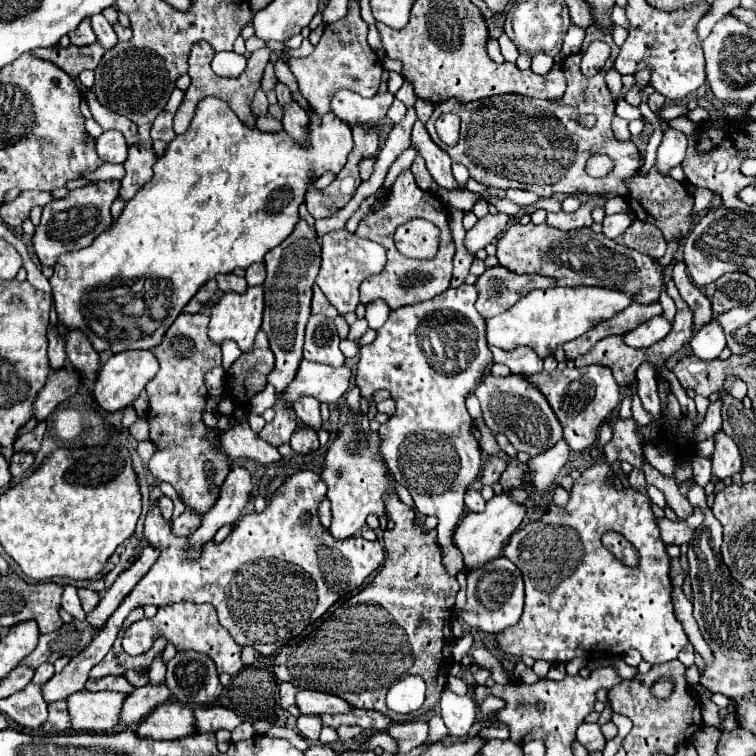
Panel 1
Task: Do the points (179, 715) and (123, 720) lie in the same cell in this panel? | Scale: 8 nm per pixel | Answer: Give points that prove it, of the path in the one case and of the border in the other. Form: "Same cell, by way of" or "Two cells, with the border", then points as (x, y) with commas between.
Two cells, with the border (134, 729), (137, 728), (137, 726), (156, 707), (158, 707), (158, 705), (161, 705), (162, 703), (165, 703), (167, 700), (170, 699)

